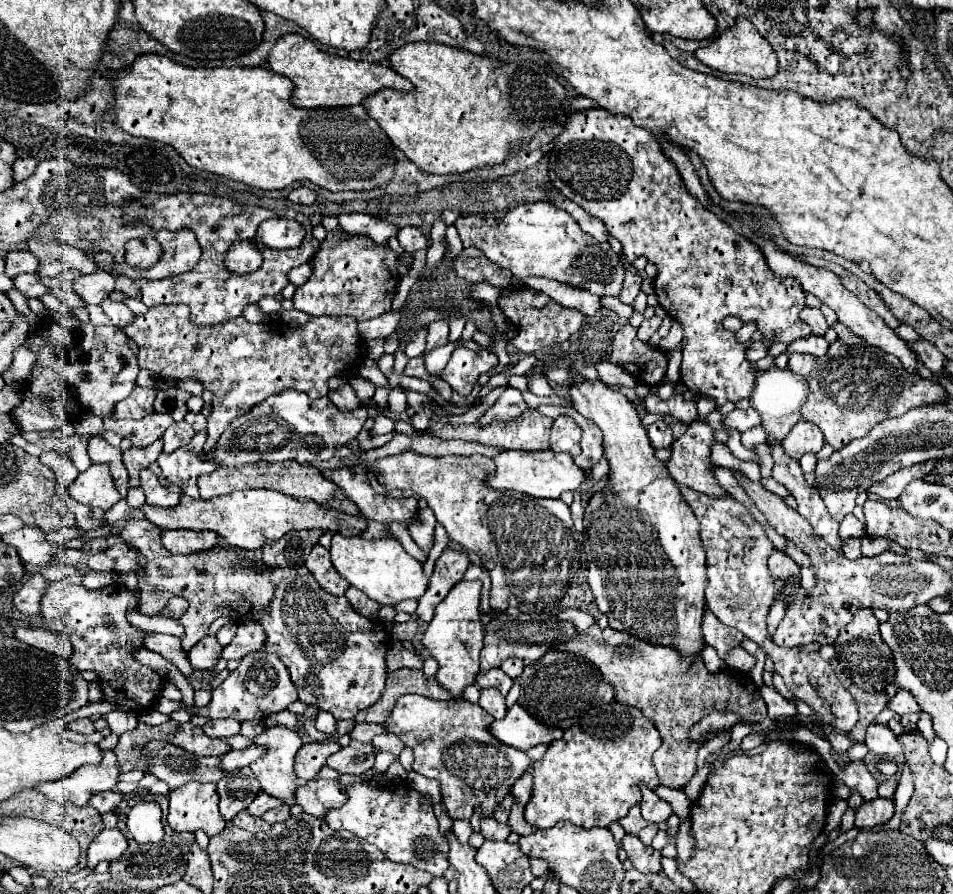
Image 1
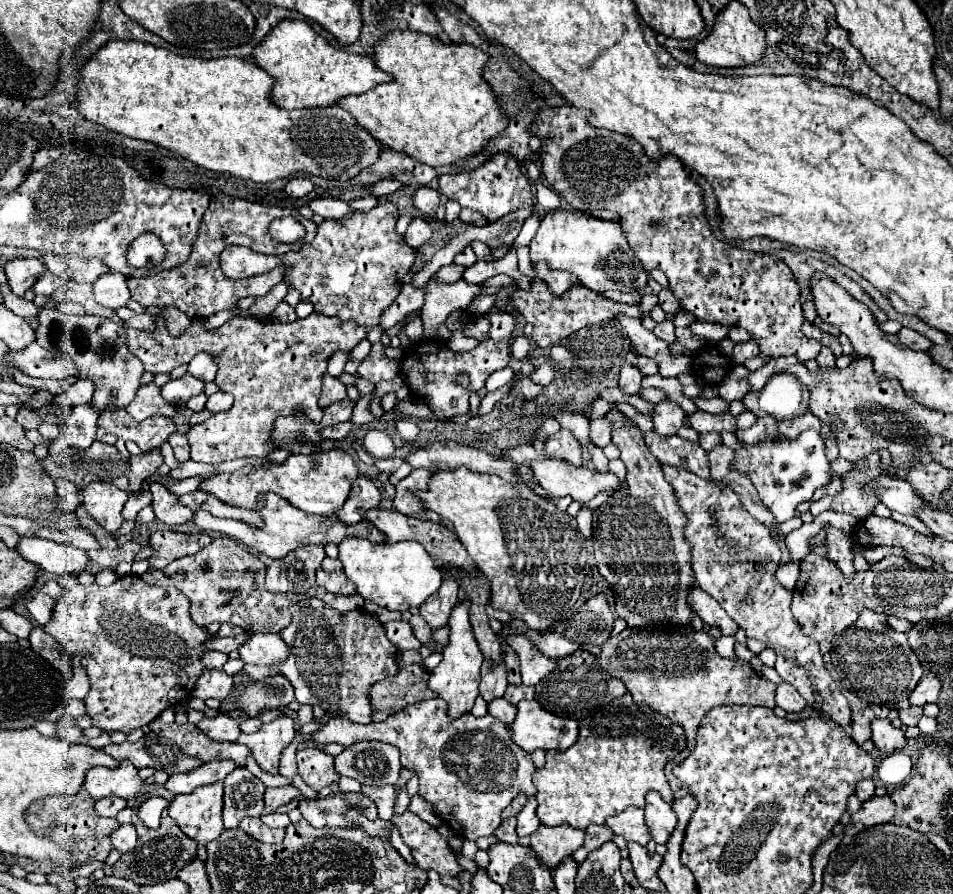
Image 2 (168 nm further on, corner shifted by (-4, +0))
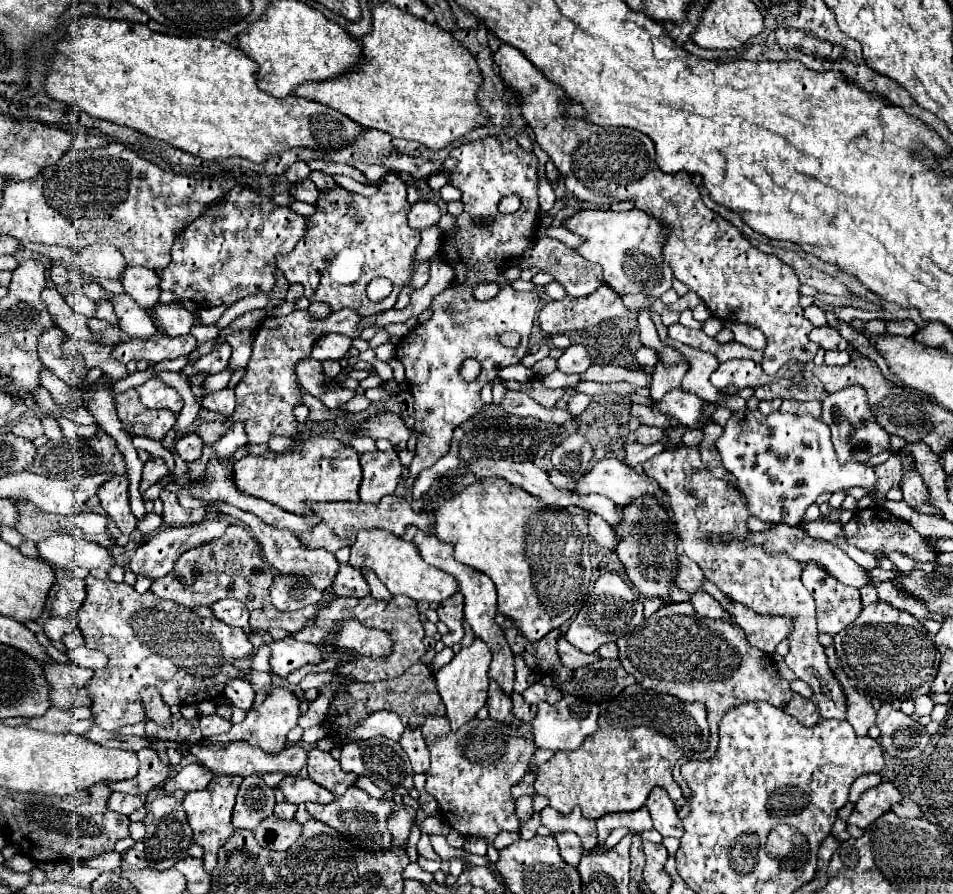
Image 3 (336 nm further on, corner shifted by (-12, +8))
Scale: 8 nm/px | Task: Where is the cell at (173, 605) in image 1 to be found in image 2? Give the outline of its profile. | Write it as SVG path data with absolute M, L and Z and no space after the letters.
M136 575L118 577L110 587L76 585L62 593L50 623L44 625L44 631L50 633L70 655L88 653L88 657L82 657L80 661L92 685L84 701L96 727L102 727L104 731L130 733L148 725L164 709L174 707L190 695L196 679L206 669L204 663L198 661L206 651L202 643L212 635L204 627L192 623L188 607L188 599L184 599L176 587L152 587Z

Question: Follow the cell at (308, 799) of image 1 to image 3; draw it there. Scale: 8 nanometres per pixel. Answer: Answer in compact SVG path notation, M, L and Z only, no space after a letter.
M350 787L342 797L336 797L328 805L306 803L306 811L314 819L334 827L338 833L342 833L346 837L364 837L364 839L368 839L370 841L368 851L372 851L372 853L392 849L392 835L388 831L388 819L394 811L394 801L392 799L372 799L366 791L362 791L358 787Z

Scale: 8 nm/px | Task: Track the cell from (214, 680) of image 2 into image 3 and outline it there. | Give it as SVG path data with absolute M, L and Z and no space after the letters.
M234 679L234 681L228 681L226 689L224 689L224 695L230 699L230 703L234 707L240 707L244 711L250 711L252 705L254 705L254 689L248 681L244 679Z

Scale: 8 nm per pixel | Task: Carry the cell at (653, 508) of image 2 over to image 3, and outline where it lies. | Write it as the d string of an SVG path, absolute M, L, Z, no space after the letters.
M652 497L624 507L624 521L616 527L616 533L622 537L616 555L626 567L626 575L632 585L648 599L662 597L664 603L670 603L668 589L676 577L676 525L670 519L670 511L664 511Z

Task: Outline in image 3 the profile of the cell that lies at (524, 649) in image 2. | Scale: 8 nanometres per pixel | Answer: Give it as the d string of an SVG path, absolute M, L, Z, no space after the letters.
M560 639L560 643L558 643L558 655L560 655L560 661L562 661L568 669L578 669L578 667L584 667L584 665L594 663L596 659L600 659L598 653L586 655L586 653L578 651L578 649L572 647L566 639Z

